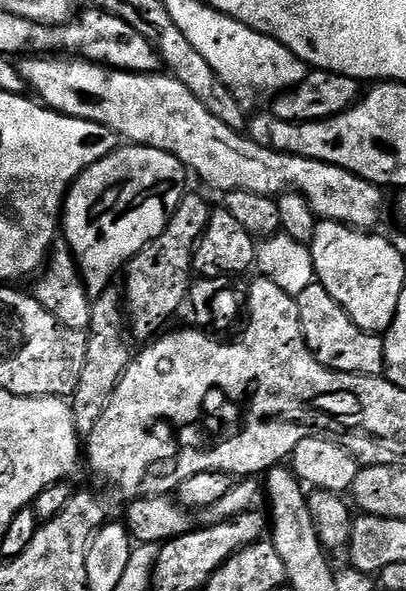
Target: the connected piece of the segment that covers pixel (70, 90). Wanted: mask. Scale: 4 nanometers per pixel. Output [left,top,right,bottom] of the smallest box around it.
[18,57,384,229]

